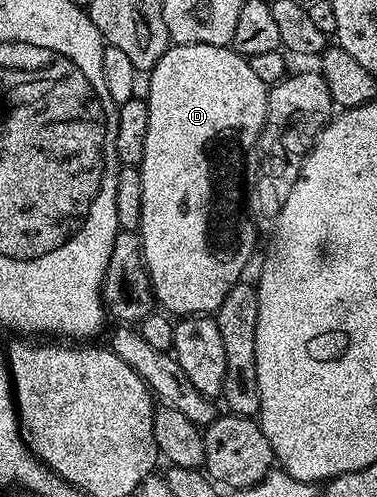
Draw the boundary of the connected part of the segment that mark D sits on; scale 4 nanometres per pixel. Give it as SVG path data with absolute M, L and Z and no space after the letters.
M171 44L166 54L149 70L150 90L144 93L144 100L148 107L148 135L144 139L144 159L141 163L142 186L144 199L142 200L142 224L140 236L142 238L142 258L150 276L150 286L154 289L154 300L167 314L193 317L195 315L217 314L220 303L224 303L224 295L232 291L234 285L243 280L242 272L254 253L254 232L256 226L246 212L244 200L244 148L242 144L253 143L258 140L258 132L266 118L266 95L268 85L249 67L247 58L234 52L233 48L225 45L175 45Z

